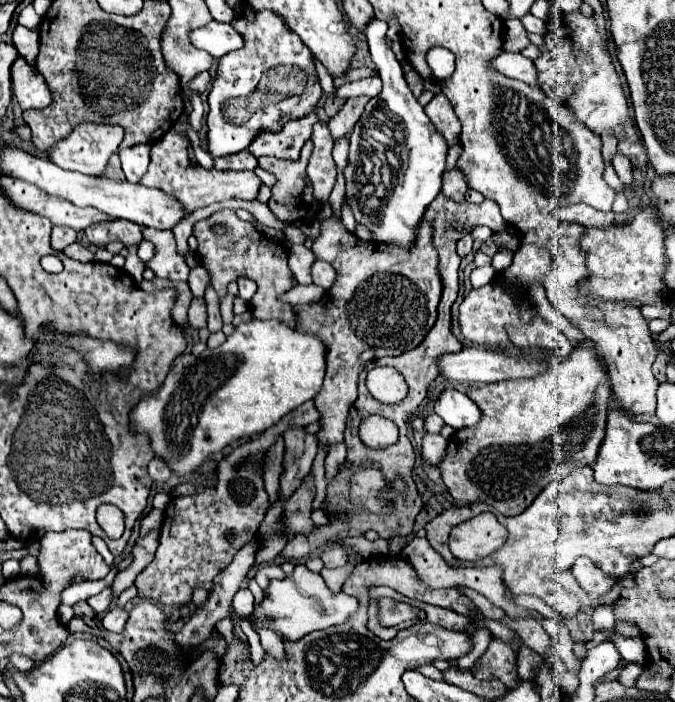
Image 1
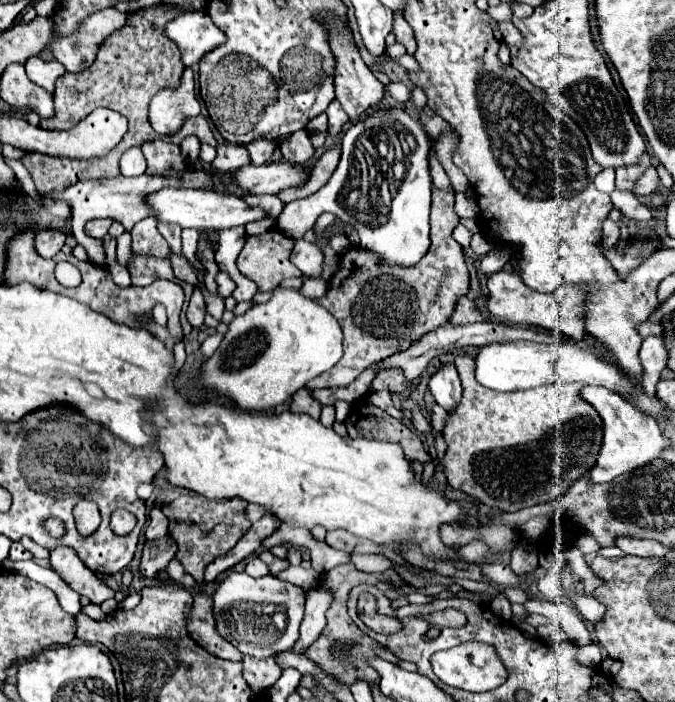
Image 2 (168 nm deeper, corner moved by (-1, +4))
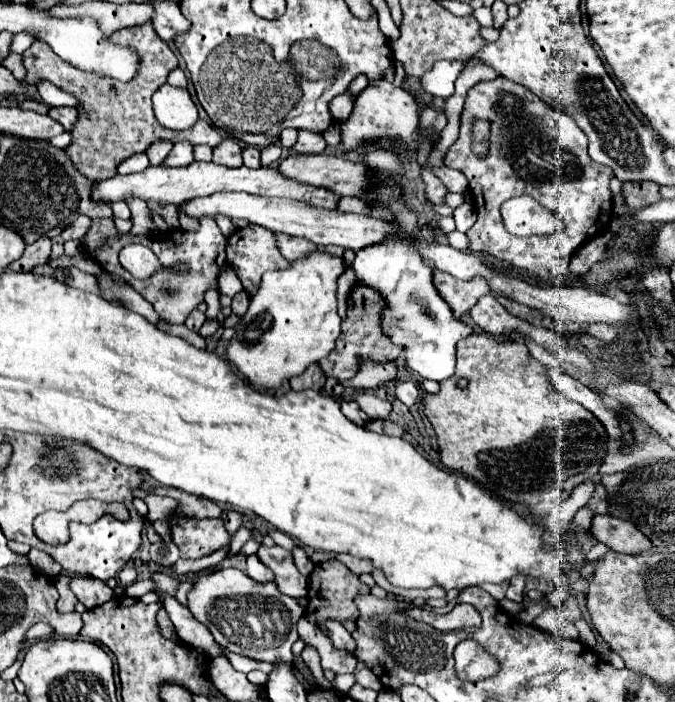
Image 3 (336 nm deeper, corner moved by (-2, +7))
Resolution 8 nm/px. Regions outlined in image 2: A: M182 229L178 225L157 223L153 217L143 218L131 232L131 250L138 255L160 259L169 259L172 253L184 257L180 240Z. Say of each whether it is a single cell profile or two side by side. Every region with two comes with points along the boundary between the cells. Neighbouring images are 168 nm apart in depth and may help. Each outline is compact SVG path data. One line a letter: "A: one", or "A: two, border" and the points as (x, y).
A: two, border (157, 223), (157, 230), (173, 252)

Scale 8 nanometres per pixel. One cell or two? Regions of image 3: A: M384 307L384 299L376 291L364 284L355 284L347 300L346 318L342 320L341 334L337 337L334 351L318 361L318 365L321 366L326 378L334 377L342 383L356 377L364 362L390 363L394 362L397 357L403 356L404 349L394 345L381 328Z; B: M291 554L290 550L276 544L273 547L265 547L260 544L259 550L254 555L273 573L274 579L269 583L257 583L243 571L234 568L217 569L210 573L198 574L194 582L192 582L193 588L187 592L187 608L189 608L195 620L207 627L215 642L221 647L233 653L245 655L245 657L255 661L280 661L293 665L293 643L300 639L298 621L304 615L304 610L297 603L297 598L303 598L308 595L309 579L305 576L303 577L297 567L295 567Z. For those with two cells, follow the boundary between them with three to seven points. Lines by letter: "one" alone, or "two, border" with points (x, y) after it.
A: one
B: two, border (272, 581), (283, 594), (296, 598)

